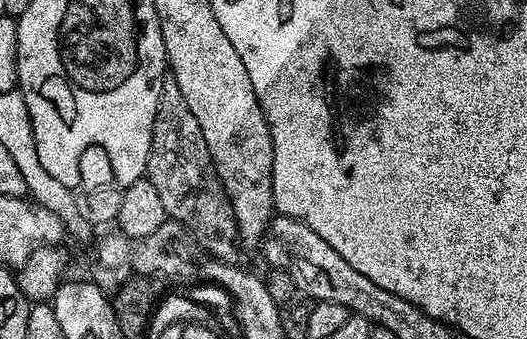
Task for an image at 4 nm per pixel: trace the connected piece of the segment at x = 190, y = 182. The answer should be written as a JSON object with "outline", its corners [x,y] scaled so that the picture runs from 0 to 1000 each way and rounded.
{"outline":[[[324,224],[307,236],[304,277],[298,289],[296,348],[290,351],[290,389],[288,407],[283,413],[273,513],[302,566],[302,587],[309,599],[321,646],[351,664],[366,690],[370,711],[374,717],[383,714],[385,732],[398,740],[397,752],[404,764],[414,764],[429,782],[454,782],[457,776],[455,749],[459,749],[459,737],[454,723],[448,723],[452,705],[446,622],[440,619],[423,543],[408,513],[400,460],[395,454],[395,431],[387,419],[385,389],[380,383],[378,363],[372,360],[372,342],[364,336],[364,324],[357,322],[357,307],[349,298],[342,260]]]}

